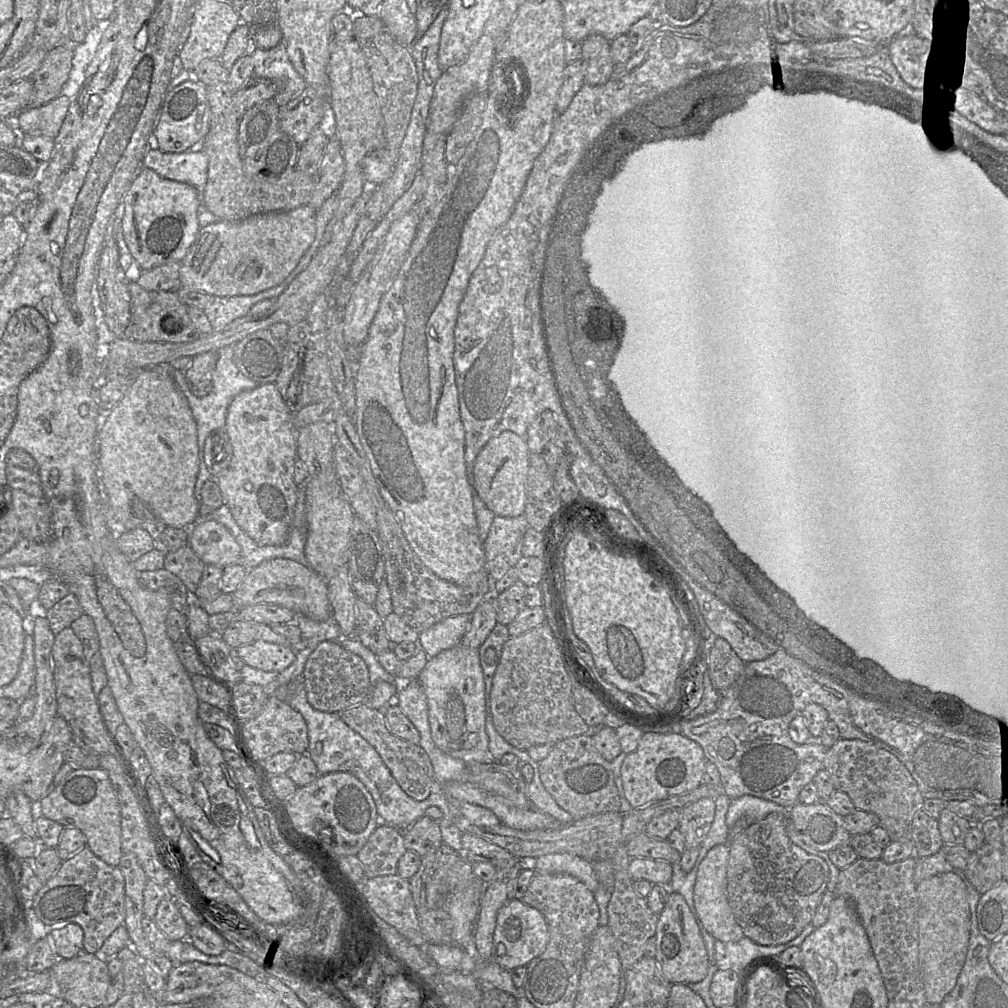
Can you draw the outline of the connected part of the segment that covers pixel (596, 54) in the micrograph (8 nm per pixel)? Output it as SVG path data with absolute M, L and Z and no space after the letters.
M592 34L581 42L581 60L585 83L596 86L606 83L614 68L610 41L599 34Z

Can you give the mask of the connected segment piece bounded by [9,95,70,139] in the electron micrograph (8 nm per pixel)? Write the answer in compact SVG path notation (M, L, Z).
M59 95L49 102L20 111L13 120L19 135L45 136L54 139L66 116L70 100Z

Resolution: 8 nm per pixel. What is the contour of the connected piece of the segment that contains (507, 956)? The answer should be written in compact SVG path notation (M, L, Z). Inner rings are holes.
M512 898L503 905L497 914L496 927L493 935L493 960L506 970L519 966L527 966L535 957L539 956L549 941L549 932L546 920L542 913L536 908L523 903L521 900ZM503 943L506 946L506 953L502 956L496 954L496 946Z

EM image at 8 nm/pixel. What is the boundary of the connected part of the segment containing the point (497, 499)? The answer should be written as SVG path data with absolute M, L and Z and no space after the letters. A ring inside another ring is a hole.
M503 431L491 438L477 455L473 470L475 487L496 516L517 517L525 512L529 460L530 452L525 437L511 431Z

